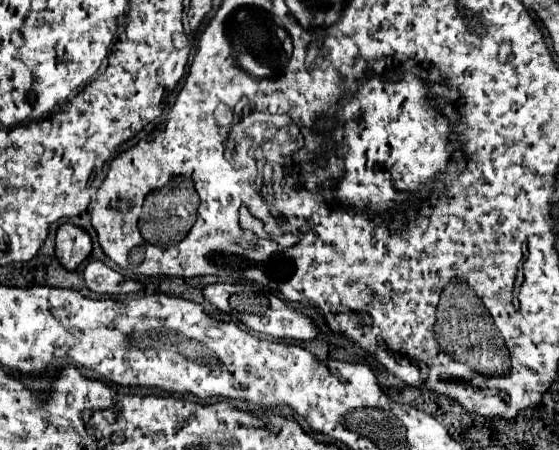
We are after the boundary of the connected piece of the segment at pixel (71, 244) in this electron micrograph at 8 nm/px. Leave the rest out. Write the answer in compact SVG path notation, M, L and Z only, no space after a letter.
M63 223L57 229L55 255L67 271L77 269L89 257L89 253L91 253L91 237L85 229L71 223Z

